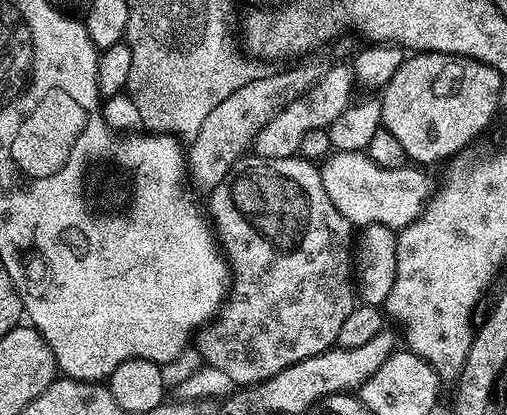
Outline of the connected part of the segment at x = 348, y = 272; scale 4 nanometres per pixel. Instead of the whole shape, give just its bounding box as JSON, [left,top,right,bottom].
[195,156,355,387]

